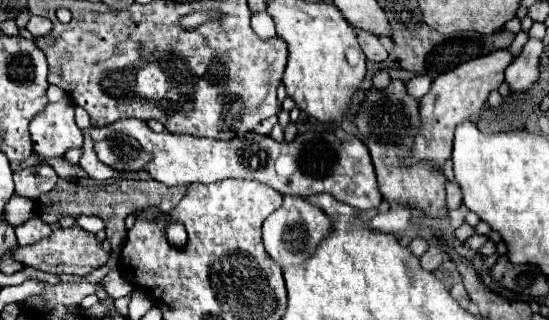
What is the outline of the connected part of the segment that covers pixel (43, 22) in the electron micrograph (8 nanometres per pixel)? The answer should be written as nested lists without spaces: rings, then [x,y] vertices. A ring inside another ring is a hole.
[[[31,16],[29,22],[27,22],[27,30],[29,30],[35,38],[49,34],[51,28],[53,28],[53,26],[51,26],[51,20],[47,20],[47,18],[43,18],[43,16]]]

